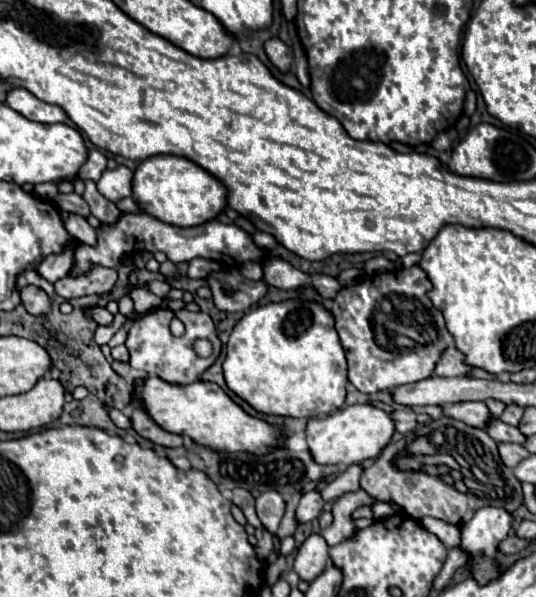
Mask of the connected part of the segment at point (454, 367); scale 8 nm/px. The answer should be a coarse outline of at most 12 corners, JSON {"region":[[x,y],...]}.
{"region":[[447,346],[435,376],[463,376],[469,366],[455,346]]}

